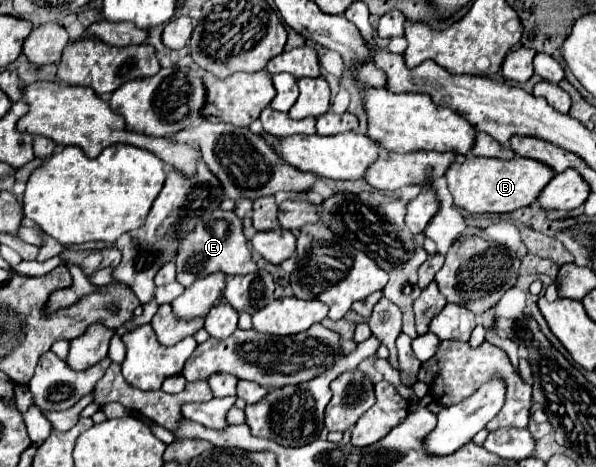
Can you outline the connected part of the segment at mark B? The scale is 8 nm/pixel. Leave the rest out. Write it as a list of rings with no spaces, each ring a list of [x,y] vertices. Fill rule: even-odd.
[[[458,157],[444,173],[448,189],[454,197],[454,205],[466,209],[472,215],[482,213],[512,213],[520,207],[528,207],[538,199],[538,193],[554,177],[548,165],[534,159],[514,157],[510,161],[488,159],[488,157]]]

